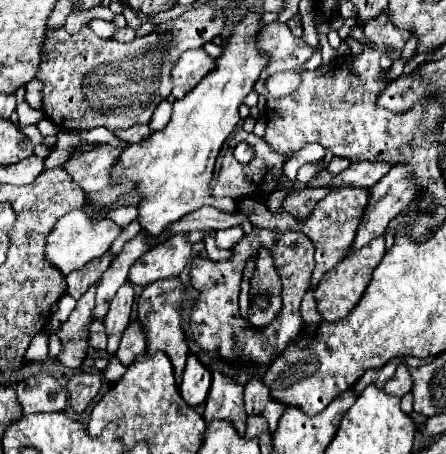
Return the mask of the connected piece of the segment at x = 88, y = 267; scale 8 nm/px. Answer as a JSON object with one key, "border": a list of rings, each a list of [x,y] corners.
{"border":[[[107,252],[95,260],[91,260],[83,268],[69,272],[67,274],[67,294],[73,296],[75,300],[79,300],[87,292],[87,288],[93,282],[97,282],[97,276],[101,276],[109,268],[109,264],[111,264],[111,256]]]}

